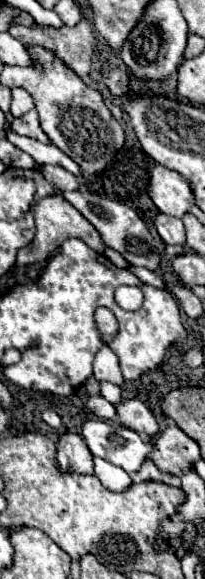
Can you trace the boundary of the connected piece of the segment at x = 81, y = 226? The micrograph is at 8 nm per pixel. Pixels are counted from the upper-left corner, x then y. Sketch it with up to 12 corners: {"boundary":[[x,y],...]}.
{"boundary":[[63,195],[35,205],[37,233],[17,253],[17,267],[47,261],[65,239],[105,251],[91,227]]}

